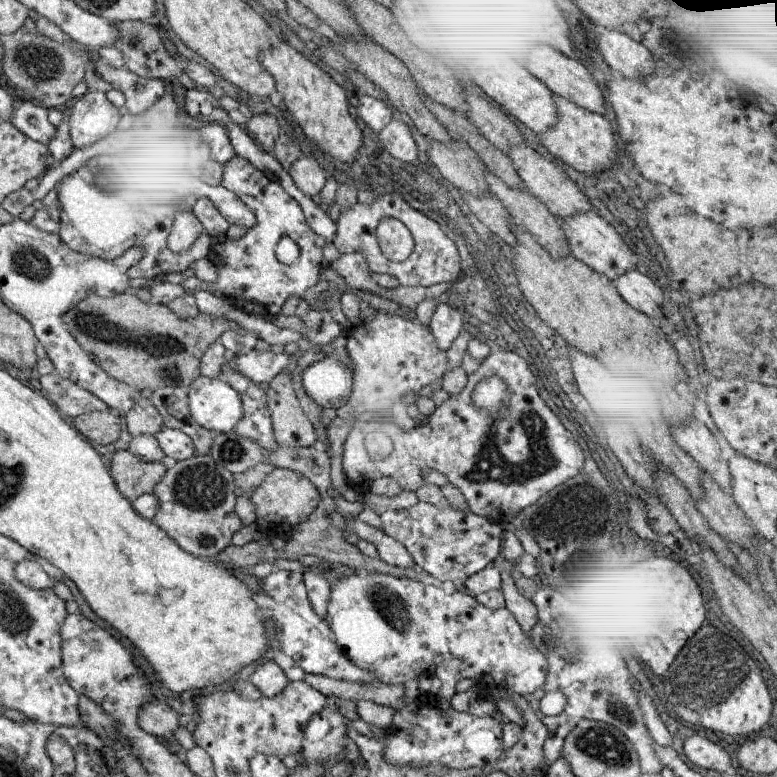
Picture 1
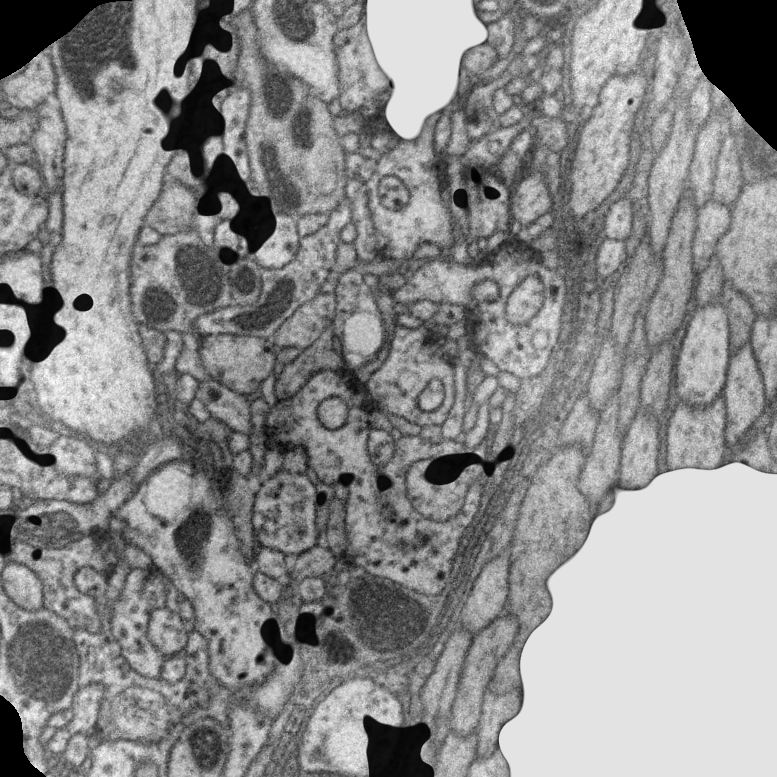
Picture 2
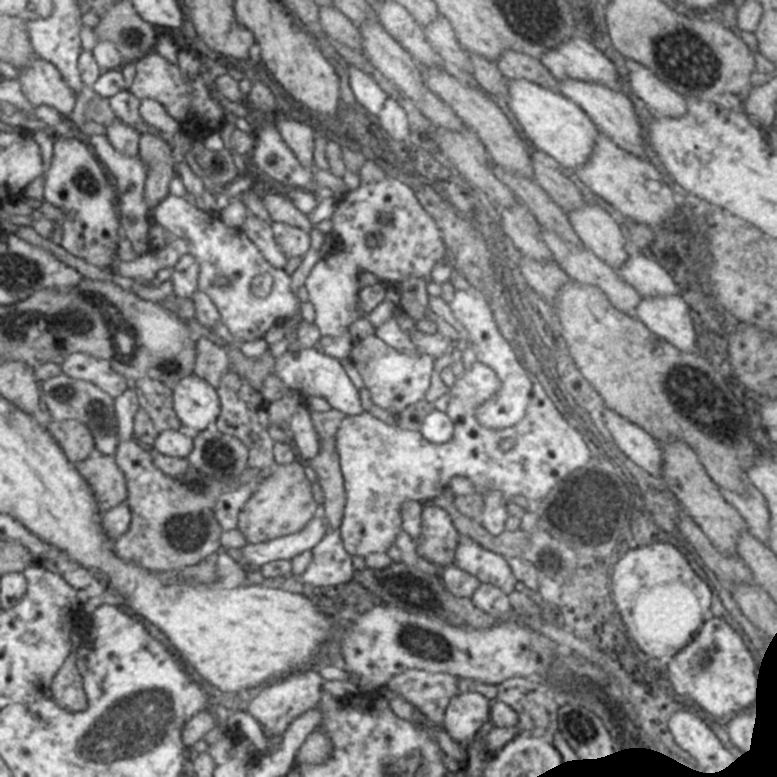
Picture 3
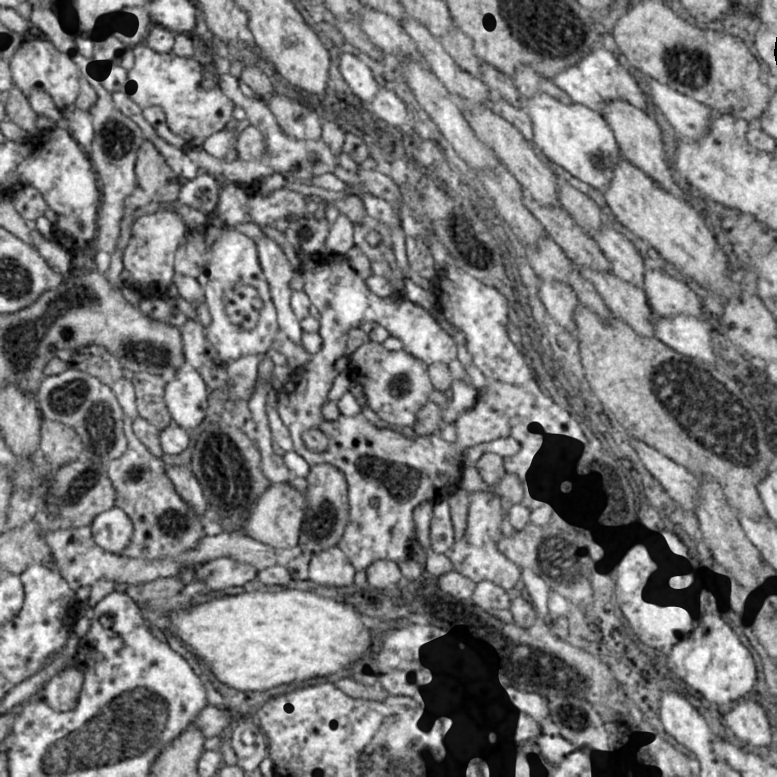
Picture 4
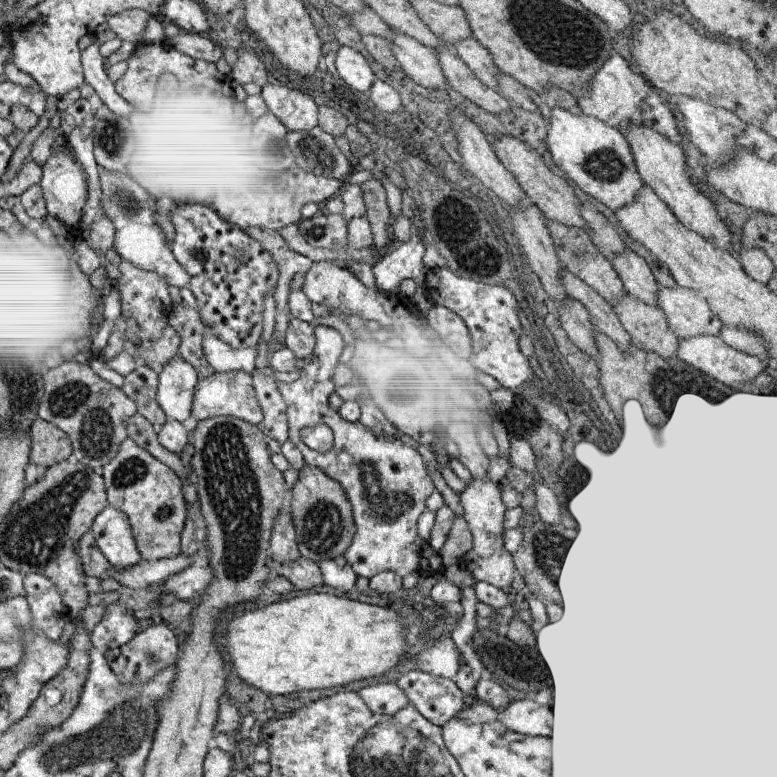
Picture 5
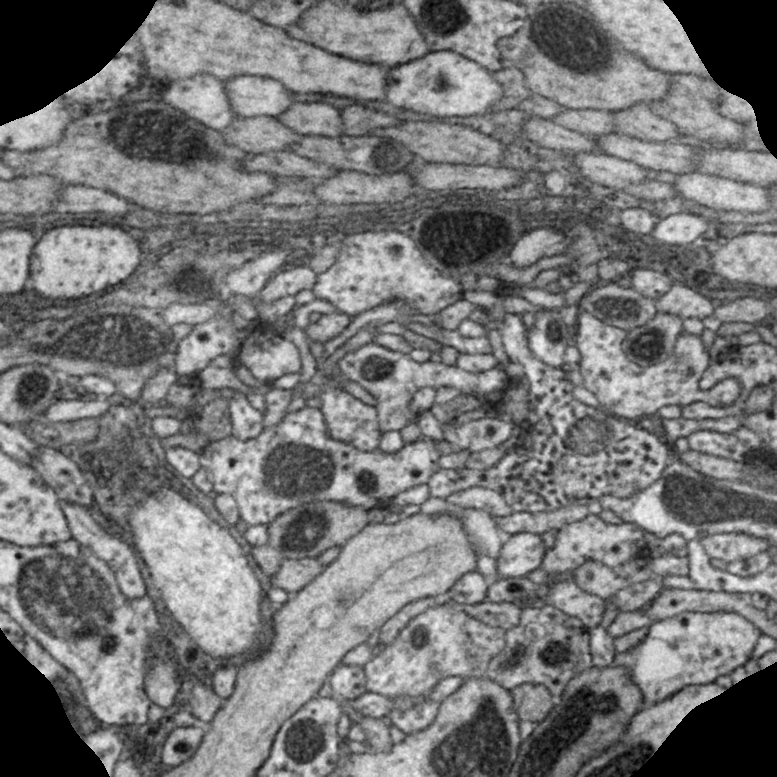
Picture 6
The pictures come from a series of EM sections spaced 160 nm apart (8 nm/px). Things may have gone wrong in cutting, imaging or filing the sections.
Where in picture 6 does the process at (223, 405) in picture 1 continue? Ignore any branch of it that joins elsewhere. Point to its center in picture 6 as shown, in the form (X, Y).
(519, 556)

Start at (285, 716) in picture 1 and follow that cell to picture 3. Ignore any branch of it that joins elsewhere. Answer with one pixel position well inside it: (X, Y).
(235, 763)

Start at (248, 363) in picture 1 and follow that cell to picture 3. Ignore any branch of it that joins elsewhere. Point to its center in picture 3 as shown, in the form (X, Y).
(313, 373)

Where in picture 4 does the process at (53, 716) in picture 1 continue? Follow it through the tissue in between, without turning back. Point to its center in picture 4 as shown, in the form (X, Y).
(2, 659)

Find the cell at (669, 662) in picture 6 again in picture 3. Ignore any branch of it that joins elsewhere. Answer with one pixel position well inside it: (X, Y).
(7, 270)

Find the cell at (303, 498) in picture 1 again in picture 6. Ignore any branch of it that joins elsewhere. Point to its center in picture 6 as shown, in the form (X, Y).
(295, 575)

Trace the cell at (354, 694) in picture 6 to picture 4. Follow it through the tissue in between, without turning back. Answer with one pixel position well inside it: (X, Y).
(219, 575)

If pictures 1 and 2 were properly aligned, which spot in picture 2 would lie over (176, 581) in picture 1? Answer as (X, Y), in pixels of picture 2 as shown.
(112, 314)

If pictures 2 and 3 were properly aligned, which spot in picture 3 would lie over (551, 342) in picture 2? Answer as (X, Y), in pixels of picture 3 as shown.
(437, 226)

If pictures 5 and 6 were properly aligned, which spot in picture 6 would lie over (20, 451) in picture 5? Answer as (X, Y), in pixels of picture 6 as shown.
(547, 726)

